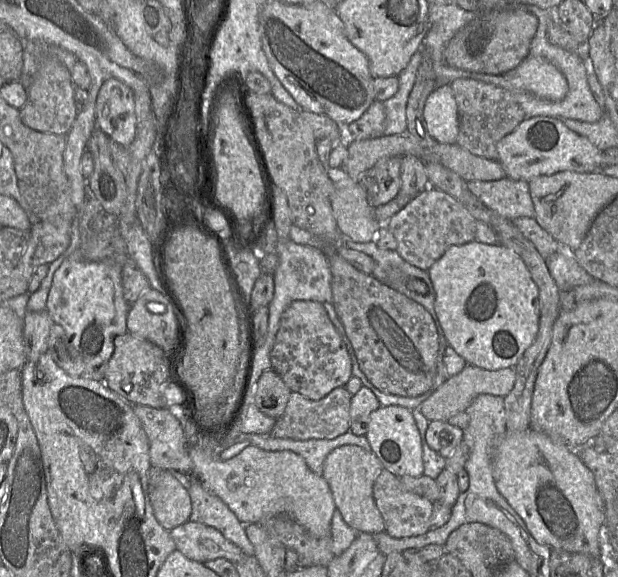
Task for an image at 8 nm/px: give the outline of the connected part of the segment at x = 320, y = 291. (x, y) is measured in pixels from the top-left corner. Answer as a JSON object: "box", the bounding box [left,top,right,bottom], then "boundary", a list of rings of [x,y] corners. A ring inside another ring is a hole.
{"box":[253,239,333,374],"boundary":[[[279,239],[276,246],[278,266],[274,272],[274,296],[269,303],[267,335],[262,345],[257,345],[254,356],[253,372],[262,374],[271,367],[271,351],[276,341],[282,314],[295,300],[312,300],[324,304],[333,302],[331,288],[332,274],[326,254],[322,249],[295,243],[291,239]]]}

